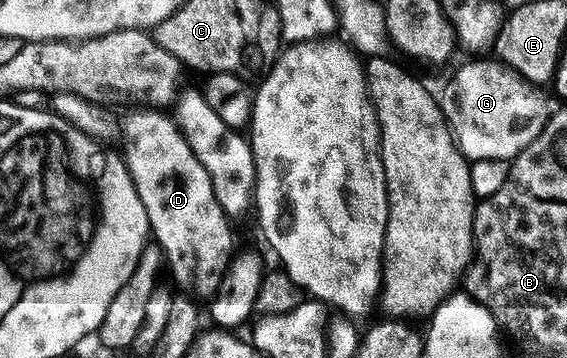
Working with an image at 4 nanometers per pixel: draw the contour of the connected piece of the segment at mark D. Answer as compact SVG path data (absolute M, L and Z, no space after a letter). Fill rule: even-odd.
M146 109L148 110L134 110L120 122L120 134L126 137L124 161L132 176L132 184L136 184L136 192L144 204L144 212L148 212L150 233L153 241L162 249L168 274L182 286L188 286L200 294L206 294L205 296L213 295L236 250L234 234L230 231L231 219L217 203L212 180L204 165L193 155L177 121L169 114L170 119L161 109Z

